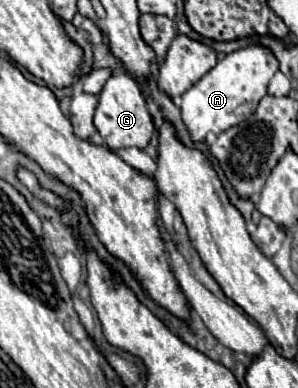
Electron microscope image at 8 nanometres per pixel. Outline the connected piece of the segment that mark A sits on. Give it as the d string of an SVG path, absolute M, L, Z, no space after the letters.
M251 44L221 56L217 64L183 94L181 100L183 122L189 128L193 142L205 140L207 132L219 134L247 120L255 112L259 100L267 94L267 84L277 70L279 70L279 62L273 56L273 52L259 44Z

